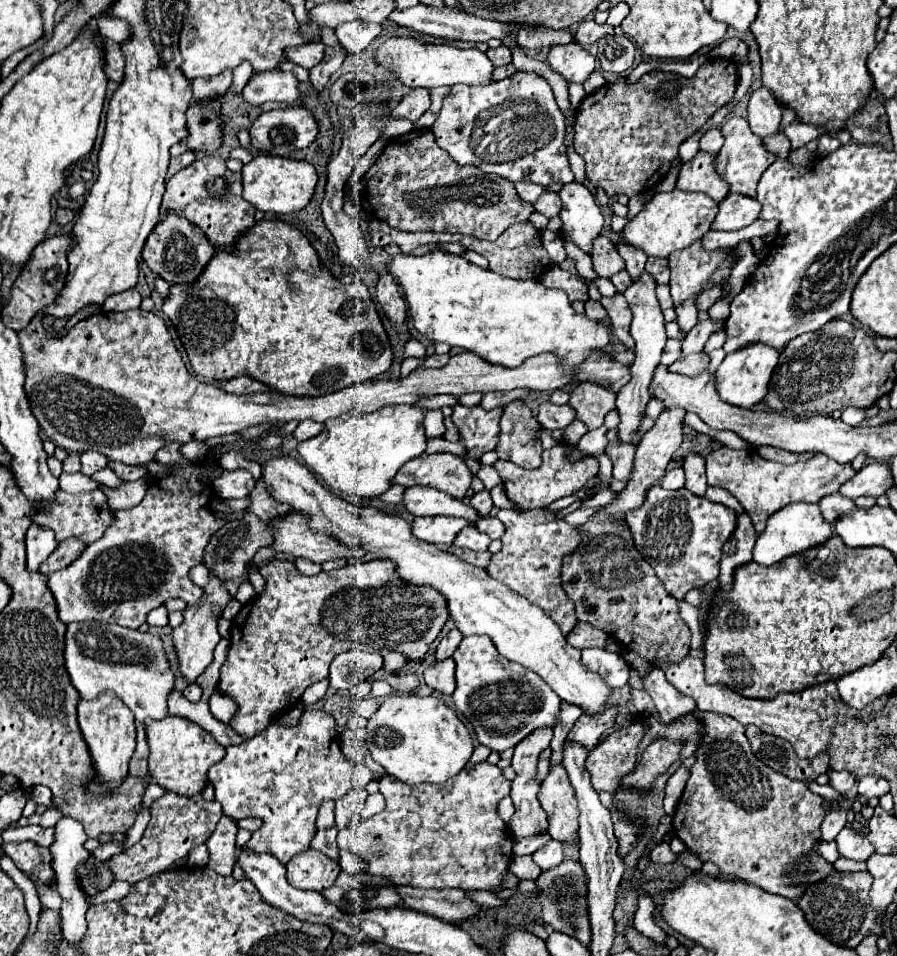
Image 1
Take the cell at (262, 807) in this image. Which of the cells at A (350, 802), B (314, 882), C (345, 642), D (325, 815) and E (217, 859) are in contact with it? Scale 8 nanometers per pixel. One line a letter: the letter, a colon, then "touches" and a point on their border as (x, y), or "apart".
A: touches (343, 793)
B: touches (296, 853)
C: touches (259, 733)
D: touches (318, 810)
E: touches (230, 817)

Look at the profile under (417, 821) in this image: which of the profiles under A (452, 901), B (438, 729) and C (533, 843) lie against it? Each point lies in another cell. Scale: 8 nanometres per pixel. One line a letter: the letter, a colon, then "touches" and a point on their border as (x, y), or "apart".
A: touches (431, 888)
B: touches (425, 782)
C: touches (511, 845)

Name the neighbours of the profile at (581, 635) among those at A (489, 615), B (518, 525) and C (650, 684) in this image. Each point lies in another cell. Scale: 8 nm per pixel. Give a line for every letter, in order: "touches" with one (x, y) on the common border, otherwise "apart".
A: touches (572, 645)
B: touches (572, 629)
C: apart

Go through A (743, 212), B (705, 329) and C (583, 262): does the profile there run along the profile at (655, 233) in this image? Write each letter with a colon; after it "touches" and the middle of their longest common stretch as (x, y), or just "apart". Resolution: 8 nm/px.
A: touches (714, 215)
B: apart
C: apart

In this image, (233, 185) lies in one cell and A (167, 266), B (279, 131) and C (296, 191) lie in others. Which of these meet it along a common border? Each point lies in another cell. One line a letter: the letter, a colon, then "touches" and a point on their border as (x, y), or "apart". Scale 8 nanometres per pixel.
A: touches (192, 223)
B: apart
C: touches (242, 192)

